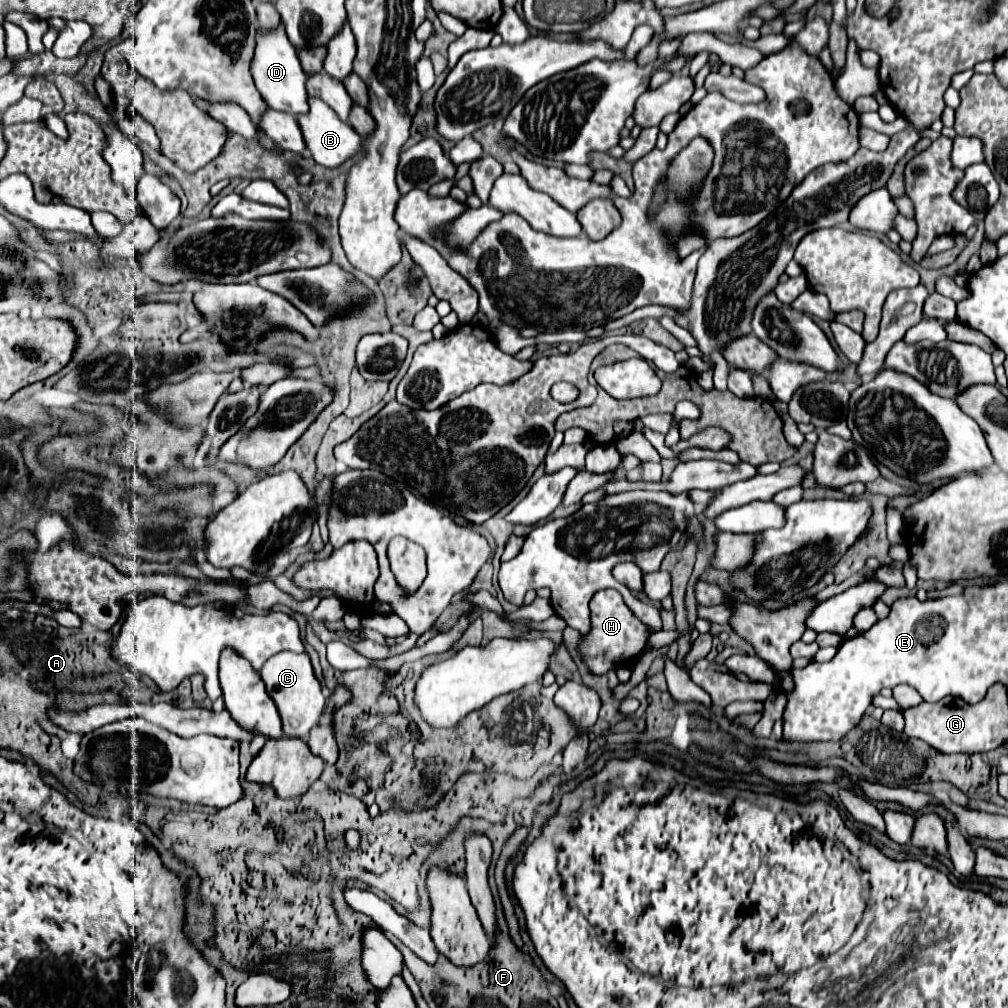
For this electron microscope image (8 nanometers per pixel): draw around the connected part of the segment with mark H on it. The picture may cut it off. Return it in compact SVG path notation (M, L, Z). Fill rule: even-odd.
M615 589L597 591L589 603L589 611L591 611L591 629L589 633L581 635L577 651L591 675L605 675L619 665L621 667L629 665L645 649L651 629L631 613L631 609L625 605L623 597Z

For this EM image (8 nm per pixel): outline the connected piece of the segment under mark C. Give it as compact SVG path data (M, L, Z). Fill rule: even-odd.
M277 653L261 667L261 679L267 685L269 697L279 709L283 721L283 733L287 737L309 737L313 725L321 723L321 713L325 711L325 697L321 693L321 683L313 675L313 667L307 653Z

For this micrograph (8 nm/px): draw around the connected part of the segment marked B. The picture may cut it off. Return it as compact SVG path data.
M309 97L309 113L303 113L297 117L297 123L301 125L301 133L305 137L305 145L311 151L313 159L323 167L337 167L345 159L353 157L361 149L361 137L353 131L353 127L337 117L329 105L325 105L321 99Z

